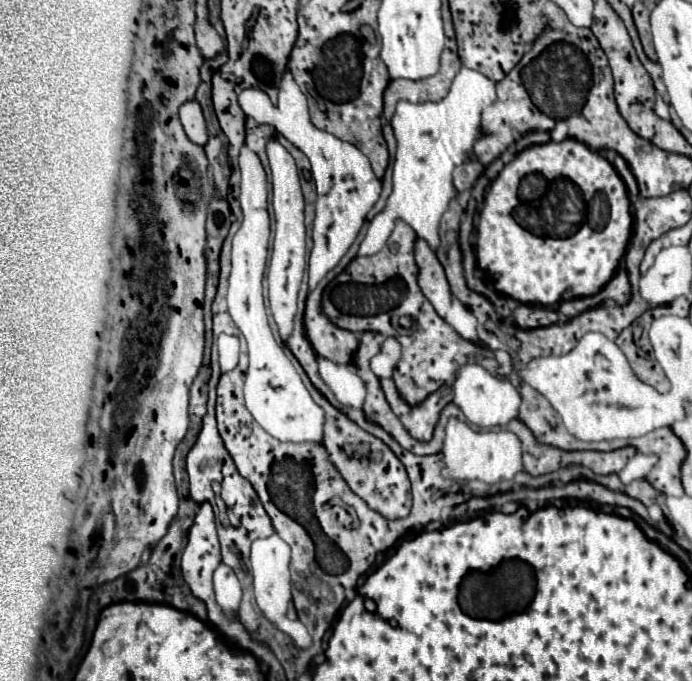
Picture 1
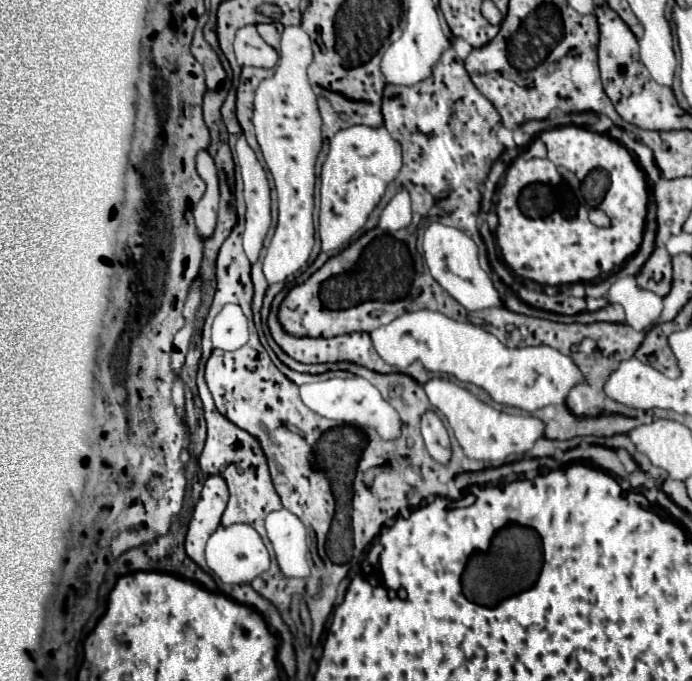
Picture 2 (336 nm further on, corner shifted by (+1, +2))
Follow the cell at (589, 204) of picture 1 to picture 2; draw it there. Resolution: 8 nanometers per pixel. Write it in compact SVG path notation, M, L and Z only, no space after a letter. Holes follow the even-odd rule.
M568 125L568 127L556 127L556 129L550 129L550 131L544 131L542 135L542 141L546 143L546 149L548 149L548 155L544 159L528 159L524 161L522 157L514 159L514 163L508 167L506 171L506 181L504 181L504 187L500 191L500 197L498 197L498 205L496 205L496 213L498 213L498 229L496 229L496 241L500 245L500 253L504 261L512 267L512 271L524 279L532 279L536 283L542 283L542 285L564 285L564 283L588 283L592 279L596 279L600 273L608 273L612 271L614 267L622 265L632 253L636 253L636 249L640 247L642 243L642 233L644 233L644 221L646 221L646 209L648 209L648 185L646 185L646 173L640 169L640 165L636 163L634 155L622 145L618 143L616 139L612 139L610 135L600 135L598 131L590 131L590 129L584 129L584 127L576 127L576 125ZM564 171L570 171L574 173L576 177L576 187L572 187L574 183L568 181L568 177L564 177ZM592 173L592 191L588 193L588 189L582 185L582 181L586 177L590 177ZM590 209L604 209L604 213L608 215L610 219L610 227L596 227L590 223L588 219L588 213Z

